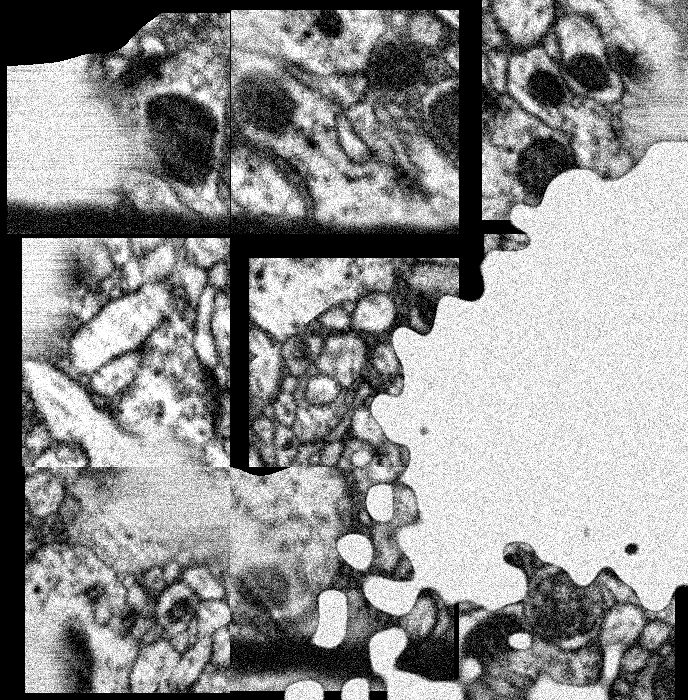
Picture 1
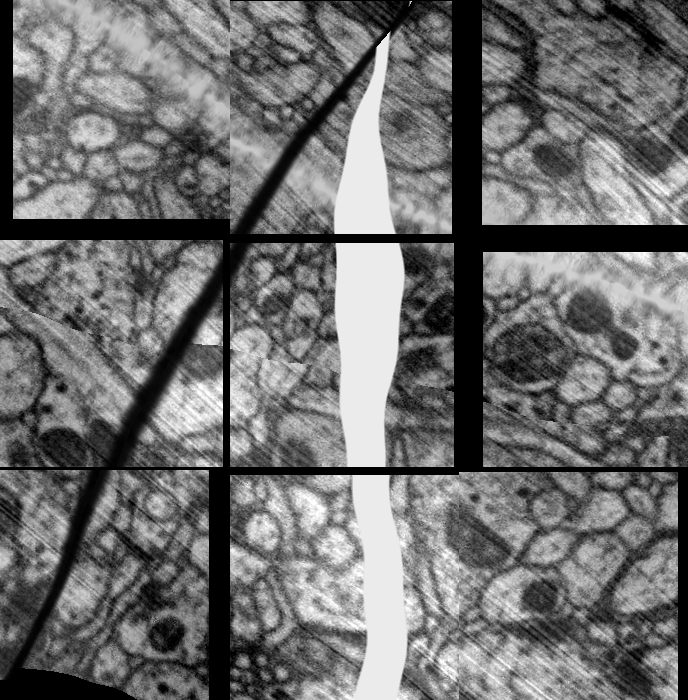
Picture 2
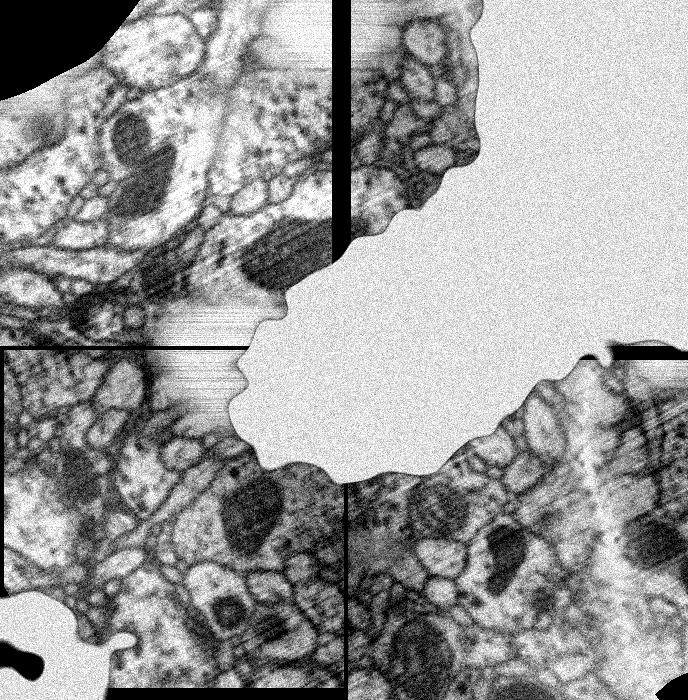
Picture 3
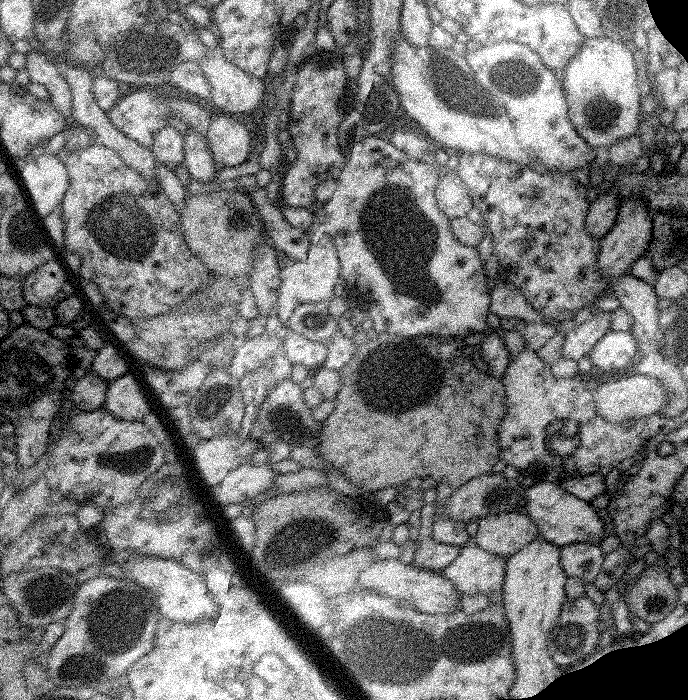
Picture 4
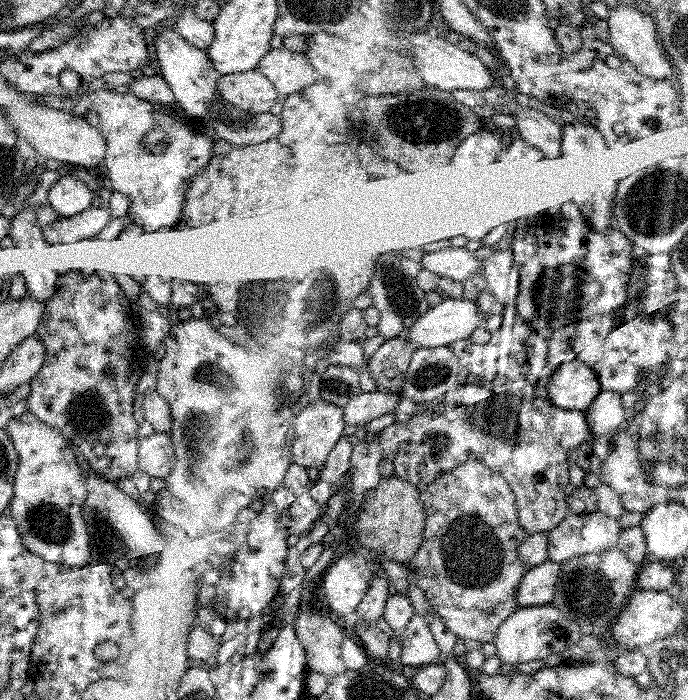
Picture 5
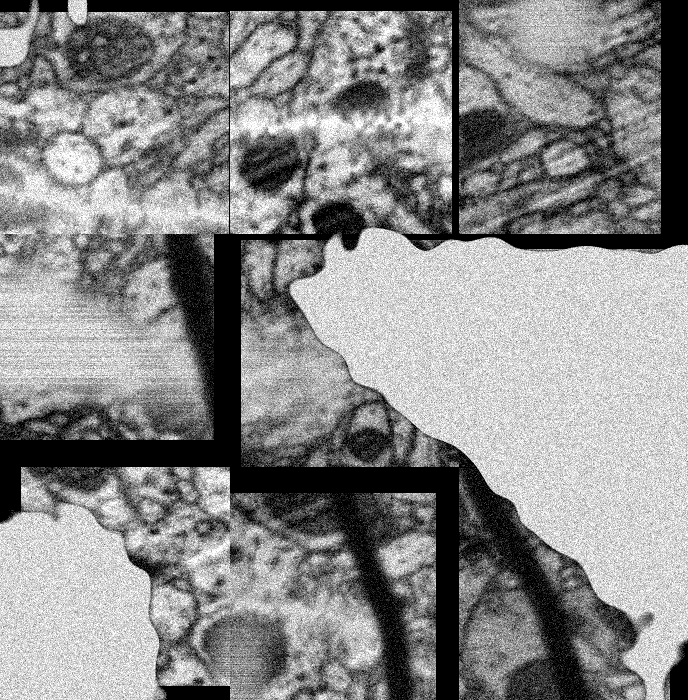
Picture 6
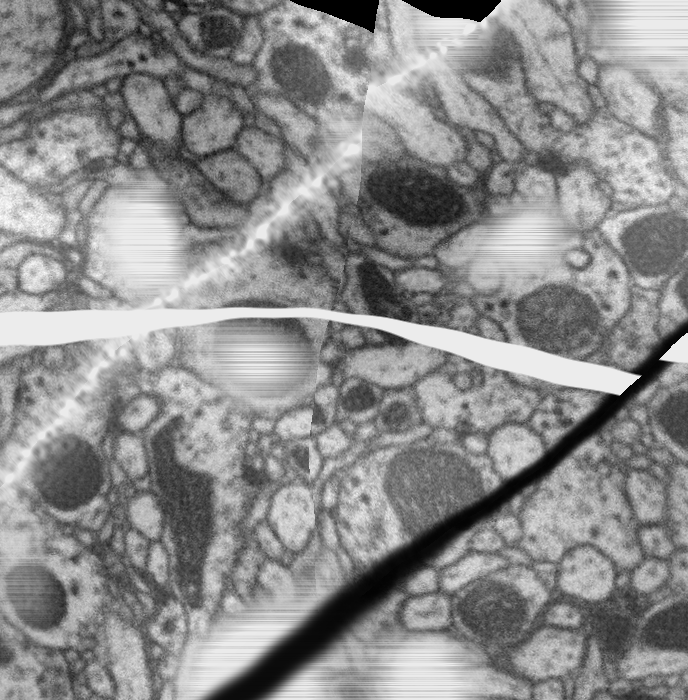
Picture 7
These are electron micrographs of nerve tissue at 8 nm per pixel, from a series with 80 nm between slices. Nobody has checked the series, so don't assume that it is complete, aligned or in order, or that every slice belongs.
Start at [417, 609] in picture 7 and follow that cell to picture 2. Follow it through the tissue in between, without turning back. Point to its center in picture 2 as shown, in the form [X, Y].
[549, 547]

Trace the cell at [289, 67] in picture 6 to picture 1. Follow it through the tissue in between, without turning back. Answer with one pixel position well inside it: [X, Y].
[113, 379]

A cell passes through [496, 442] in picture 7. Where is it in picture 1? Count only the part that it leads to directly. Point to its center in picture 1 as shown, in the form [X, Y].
[621, 626]

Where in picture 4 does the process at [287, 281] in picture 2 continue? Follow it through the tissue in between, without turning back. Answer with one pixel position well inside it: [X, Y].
[313, 320]

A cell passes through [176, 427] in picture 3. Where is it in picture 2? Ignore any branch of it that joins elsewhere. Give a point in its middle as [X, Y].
[309, 505]

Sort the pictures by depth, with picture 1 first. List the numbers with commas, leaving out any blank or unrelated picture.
1, 2, 3, 4, 5, 6, 7

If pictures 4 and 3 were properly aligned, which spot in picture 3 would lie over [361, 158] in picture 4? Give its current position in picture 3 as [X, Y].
[205, 288]

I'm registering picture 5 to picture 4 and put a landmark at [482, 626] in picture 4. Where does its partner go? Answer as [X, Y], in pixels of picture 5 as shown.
[306, 12]

